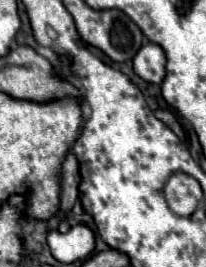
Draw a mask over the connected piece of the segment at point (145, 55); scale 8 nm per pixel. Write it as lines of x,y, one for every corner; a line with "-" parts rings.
146,42
134,56
134,72
154,84
160,84
166,76
166,56
158,44

